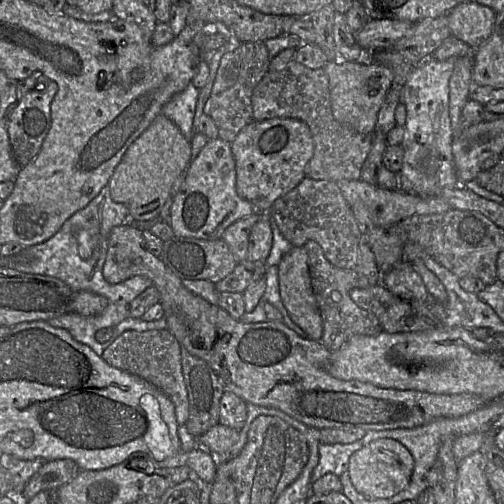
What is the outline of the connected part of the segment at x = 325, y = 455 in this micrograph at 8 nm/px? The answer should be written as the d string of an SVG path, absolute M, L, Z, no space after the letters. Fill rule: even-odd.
M360 441L332 445L319 443L319 461L313 470L311 482L315 482L328 473L339 477L344 472L347 472L351 455L365 445Z

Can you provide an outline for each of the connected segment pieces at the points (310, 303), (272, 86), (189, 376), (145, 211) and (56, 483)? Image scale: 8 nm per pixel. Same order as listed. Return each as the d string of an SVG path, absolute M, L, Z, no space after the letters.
M293 246L278 264L279 289L281 300L289 316L301 327L308 338L320 341L323 335L323 321L315 298L309 271L309 257L304 247Z
M293 59L279 70L268 71L254 88L251 101L253 118L256 121L295 118L308 125L314 141L314 154L305 167L306 177L333 181L361 179L361 168L369 153L372 135L358 133L334 118L330 102L329 79L323 67L311 69Z
M181 347L182 373L188 393L188 432L198 439L219 424L219 406L226 391L219 376L204 360Z
M160 113L129 146L109 183L111 198L124 204L136 221L149 221L159 216L170 196L174 181L190 164L191 143L178 126Z
M70 459L44 461L22 489L21 502L29 501L41 491L57 490L72 480L80 471L79 466Z

